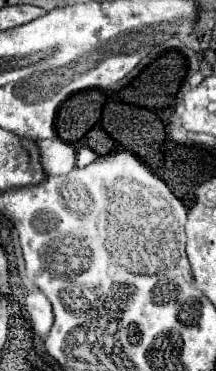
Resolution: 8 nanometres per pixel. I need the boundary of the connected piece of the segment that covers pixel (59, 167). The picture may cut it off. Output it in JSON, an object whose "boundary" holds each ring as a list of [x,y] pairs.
{"boundary":[[[59,138],[37,142],[45,174],[67,174],[75,168],[75,148]]]}

